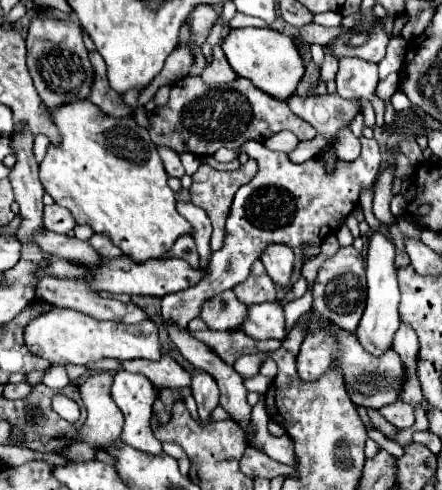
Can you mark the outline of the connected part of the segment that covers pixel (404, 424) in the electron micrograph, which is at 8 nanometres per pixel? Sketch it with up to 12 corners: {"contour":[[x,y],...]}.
{"contour":[[394,402],[379,412],[398,430],[414,424],[414,408]]}

